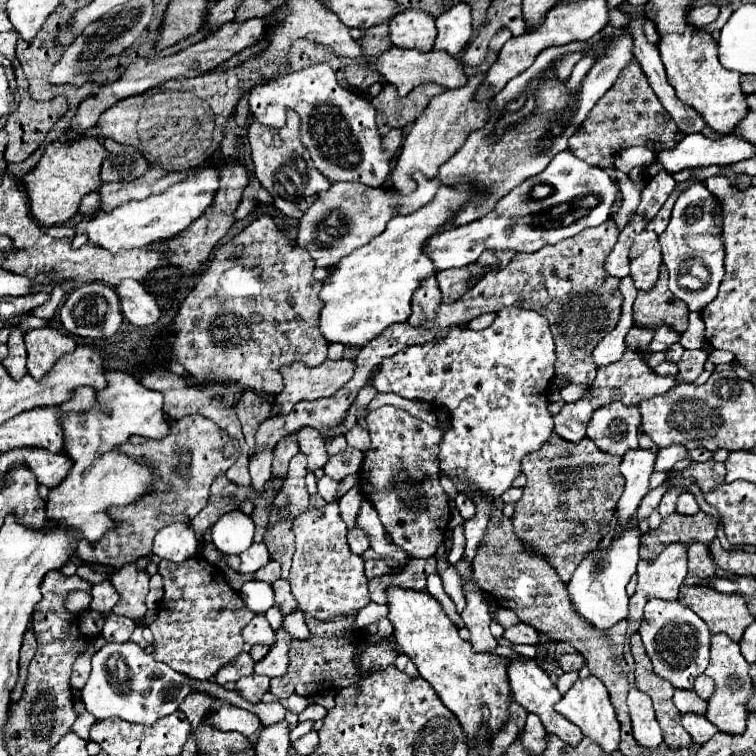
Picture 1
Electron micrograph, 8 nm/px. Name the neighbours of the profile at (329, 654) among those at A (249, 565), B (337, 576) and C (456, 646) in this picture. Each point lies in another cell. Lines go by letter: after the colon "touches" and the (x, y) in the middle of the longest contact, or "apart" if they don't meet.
A: apart
B: touches (328, 618)
C: touches (355, 625)

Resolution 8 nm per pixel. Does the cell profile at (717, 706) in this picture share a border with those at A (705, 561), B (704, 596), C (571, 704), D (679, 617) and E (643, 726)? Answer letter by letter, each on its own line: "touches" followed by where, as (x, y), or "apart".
A: apart
B: touches (727, 635)
C: apart
D: touches (709, 653)
E: apart

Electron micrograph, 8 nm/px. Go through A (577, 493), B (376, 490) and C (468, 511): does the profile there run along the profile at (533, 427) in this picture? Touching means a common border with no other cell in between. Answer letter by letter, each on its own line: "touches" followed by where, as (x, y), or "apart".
A: touches (534, 451)
B: touches (438, 452)
C: touches (472, 502)

